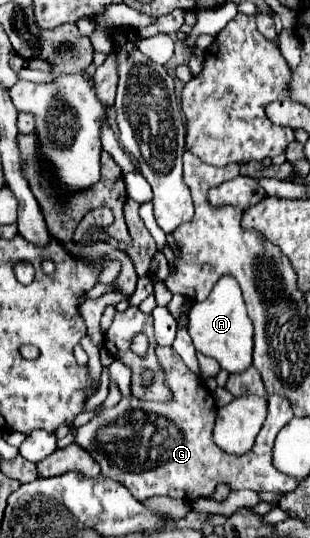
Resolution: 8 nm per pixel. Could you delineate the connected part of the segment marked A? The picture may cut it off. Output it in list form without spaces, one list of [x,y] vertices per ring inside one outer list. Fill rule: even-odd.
[[[221,276],[203,302],[195,302],[189,314],[189,336],[199,352],[215,358],[227,372],[243,372],[251,366],[253,324],[247,316],[239,284],[233,276]]]

